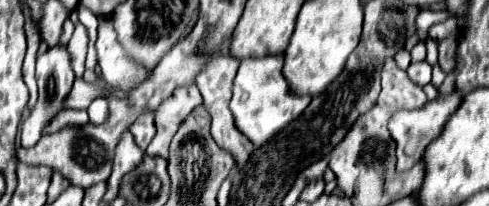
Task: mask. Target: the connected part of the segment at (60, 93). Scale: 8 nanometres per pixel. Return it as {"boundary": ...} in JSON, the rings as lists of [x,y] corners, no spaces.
{"boundary":[[[50,47],[46,53],[42,53],[38,57],[38,61],[36,61],[36,81],[38,81],[38,103],[30,109],[30,115],[22,123],[22,131],[20,131],[20,145],[24,149],[34,147],[40,141],[40,137],[44,133],[44,127],[64,109],[64,99],[66,99],[66,95],[72,87],[72,81],[74,81],[70,55],[68,55],[66,47]]]}

